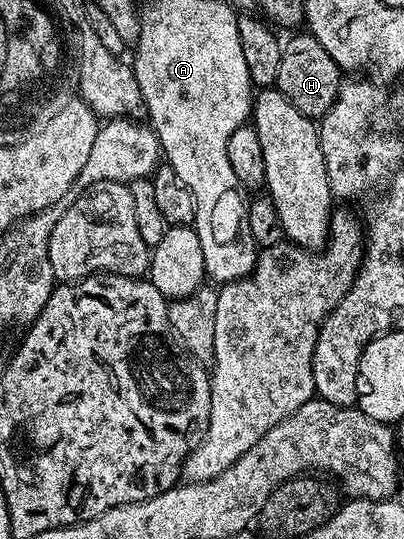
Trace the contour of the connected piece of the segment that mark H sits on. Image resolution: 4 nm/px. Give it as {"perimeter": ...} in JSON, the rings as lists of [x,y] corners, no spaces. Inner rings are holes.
{"perimeter":[[[307,31],[300,32],[292,35],[297,37],[283,42],[275,88],[279,89],[282,95],[286,95],[286,99],[290,99],[290,103],[294,103],[294,107],[298,107],[302,115],[319,119],[328,114],[336,102],[342,84],[342,70],[338,63],[334,63],[334,59],[330,59],[326,47],[322,47],[318,39],[314,39]]]}

